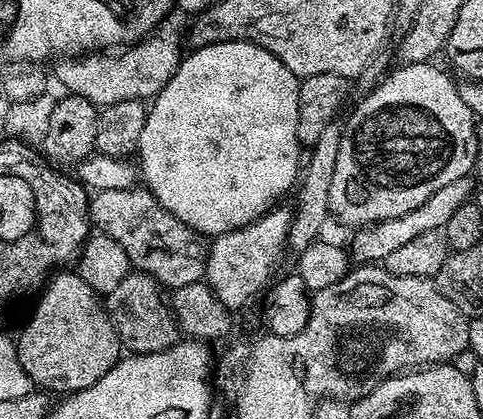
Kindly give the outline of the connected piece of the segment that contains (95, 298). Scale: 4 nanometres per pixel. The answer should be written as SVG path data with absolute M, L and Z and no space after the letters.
M60 274L41 291L32 307L33 315L30 316L29 323L22 328L21 338L18 337L16 343L19 364L23 364L23 372L27 372L34 387L45 392L58 390L58 395L68 396L83 388L91 388L91 384L95 384L95 380L99 380L99 376L103 376L122 357L123 347L117 341L117 333L109 322L109 315L105 313L99 295L83 281L80 274Z

